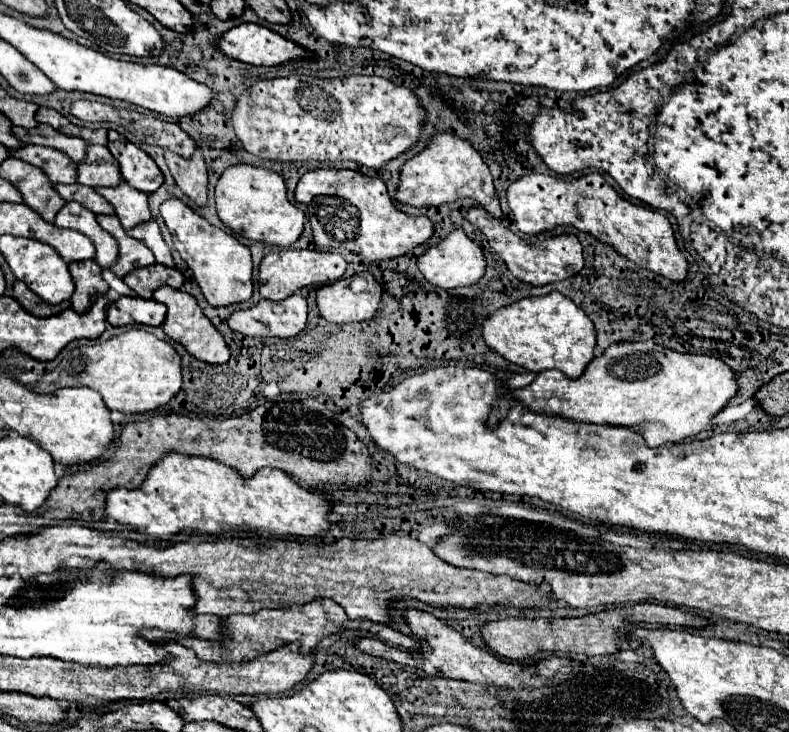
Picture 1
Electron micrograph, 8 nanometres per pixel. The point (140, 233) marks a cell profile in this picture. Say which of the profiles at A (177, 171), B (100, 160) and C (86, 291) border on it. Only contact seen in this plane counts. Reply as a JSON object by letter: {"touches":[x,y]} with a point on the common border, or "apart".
{"A":"apart","B":"apart","C":"apart"}

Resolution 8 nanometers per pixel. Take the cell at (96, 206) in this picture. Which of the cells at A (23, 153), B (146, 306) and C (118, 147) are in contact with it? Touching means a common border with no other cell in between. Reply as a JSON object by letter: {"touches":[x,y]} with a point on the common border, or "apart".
{"A":{"touches":[64,183]},"B":"apart","C":"apart"}

